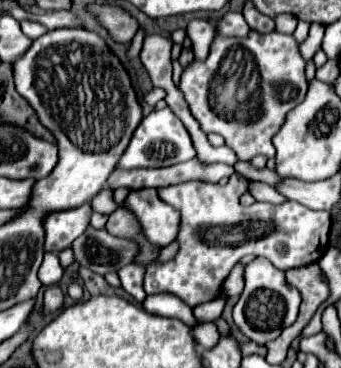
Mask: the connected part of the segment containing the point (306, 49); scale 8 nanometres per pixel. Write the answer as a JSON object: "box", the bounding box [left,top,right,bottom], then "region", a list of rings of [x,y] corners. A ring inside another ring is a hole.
{"box":[299,24,325,62],"region":[[[311,24],[309,36],[299,44],[299,50],[301,50],[301,56],[305,58],[305,62],[309,62],[315,56],[315,52],[321,50],[323,32],[325,32],[325,26],[323,24]]]}

